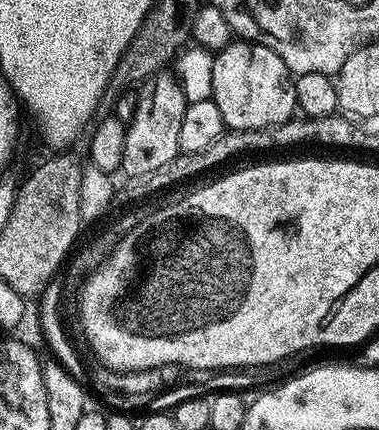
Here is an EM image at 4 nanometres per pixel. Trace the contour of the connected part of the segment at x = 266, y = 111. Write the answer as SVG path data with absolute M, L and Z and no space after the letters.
M232 41L224 51L216 51L213 55L213 89L211 98L217 109L221 109L224 128L232 131L260 131L266 127L280 127L296 114L295 79L291 70L281 61L273 49L260 43Z

